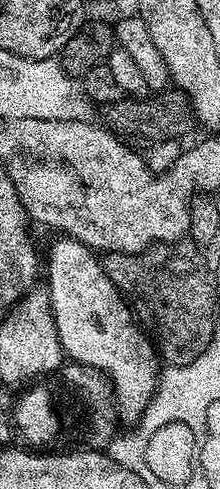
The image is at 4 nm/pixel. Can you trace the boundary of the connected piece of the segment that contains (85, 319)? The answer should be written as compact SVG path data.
M59 237L55 244L51 247L51 252L45 255L45 286L49 297L51 298L51 308L53 309L53 317L57 325L57 333L61 337L61 345L63 346L64 356L68 360L80 363L81 365L95 366L101 371L106 371L108 377L111 379L111 385L114 388L114 406L117 408L117 415L120 420L127 425L134 425L139 422L139 418L143 416L143 411L150 405L151 398L155 395L155 389L159 386L159 377L161 374L161 360L155 350L155 344L151 342L146 331L139 326L128 302L117 289L117 285L113 285L113 281L105 273L100 256L91 248L86 247L85 244L79 243L76 239L69 239L66 237Z

